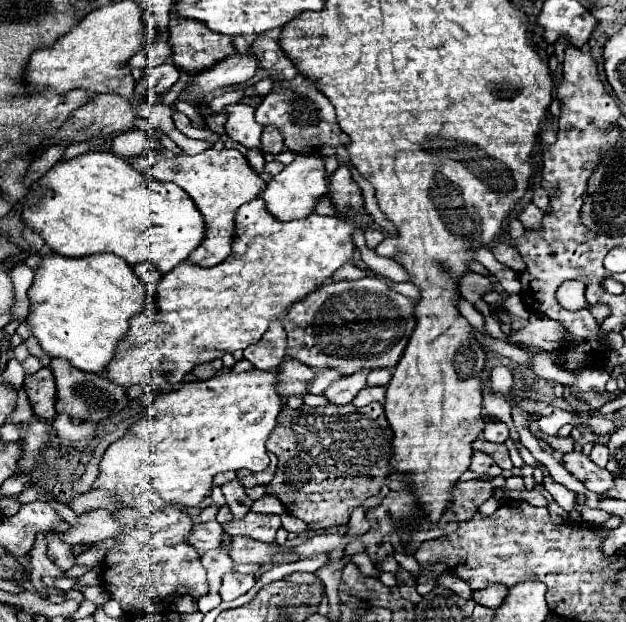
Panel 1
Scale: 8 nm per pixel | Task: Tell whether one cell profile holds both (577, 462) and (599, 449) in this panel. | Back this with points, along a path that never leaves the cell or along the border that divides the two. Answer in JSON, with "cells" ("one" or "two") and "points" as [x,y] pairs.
{"cells":"two","points":[[589,456],[590,460],[593,460],[600,468],[606,469]]}

